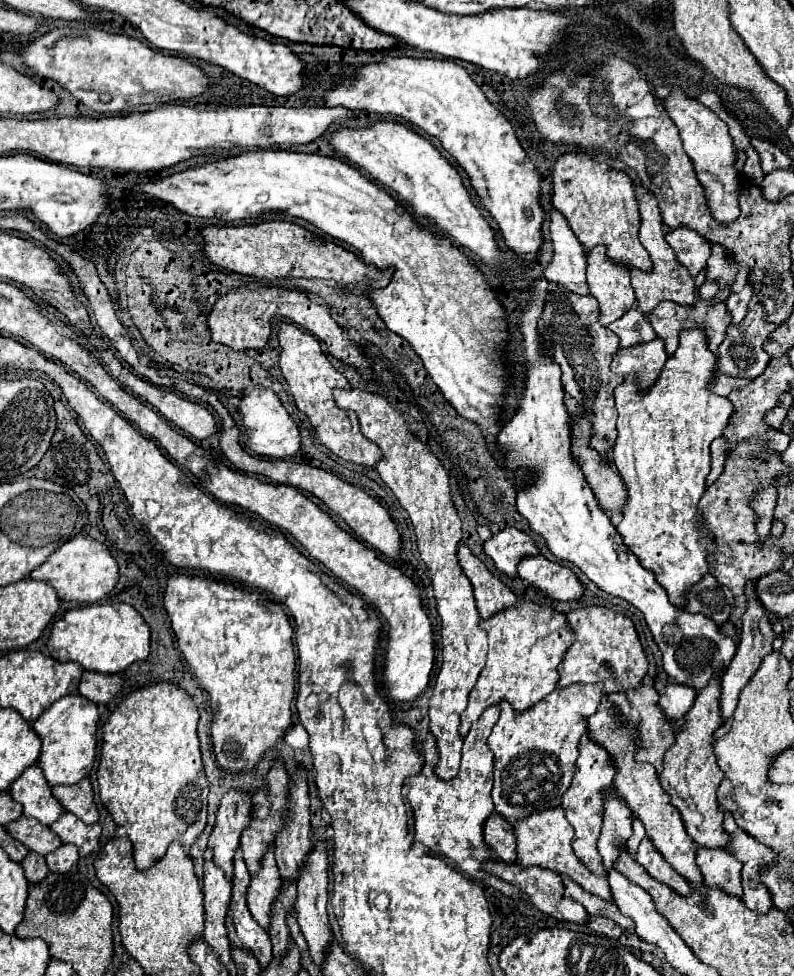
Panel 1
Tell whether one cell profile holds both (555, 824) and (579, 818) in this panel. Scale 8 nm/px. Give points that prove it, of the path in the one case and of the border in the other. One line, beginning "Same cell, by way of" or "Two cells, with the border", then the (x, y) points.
Two cells, with the border (561, 805), (565, 810), (568, 822), (570, 822), (575, 830), (573, 849), (576, 856), (592, 874), (608, 879)

